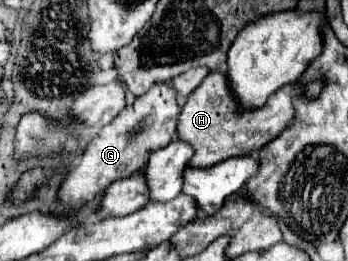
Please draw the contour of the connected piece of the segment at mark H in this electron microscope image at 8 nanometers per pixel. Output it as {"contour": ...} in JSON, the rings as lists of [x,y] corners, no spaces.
{"contour":[[[220,72],[208,74],[202,80],[202,84],[186,98],[186,102],[178,114],[178,126],[176,126],[178,138],[194,148],[190,166],[198,166],[198,168],[214,166],[214,164],[234,158],[234,156],[256,154],[266,142],[274,140],[286,128],[286,122],[290,122],[290,118],[294,116],[294,106],[292,106],[294,94],[306,94],[308,98],[316,98],[318,90],[322,90],[322,82],[312,82],[304,90],[298,88],[296,84],[290,84],[290,86],[280,88],[274,94],[274,98],[270,98],[262,108],[256,108],[256,110],[250,110],[244,114],[236,114],[238,104],[236,104],[234,94],[230,92],[230,86],[228,86],[224,74],[220,74]]]}

